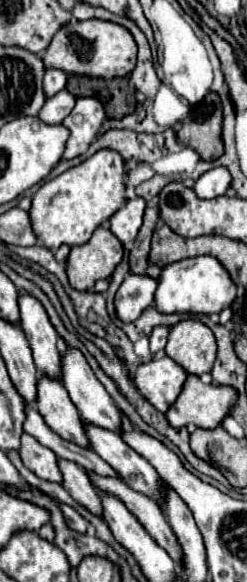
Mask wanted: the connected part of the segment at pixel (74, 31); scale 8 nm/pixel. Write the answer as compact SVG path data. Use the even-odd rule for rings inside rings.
M87 19L87 21L69 23L63 29L59 29L51 45L47 47L43 61L45 67L57 67L77 75L91 75L103 79L129 77L129 73L137 65L137 45L127 27L113 21Z

